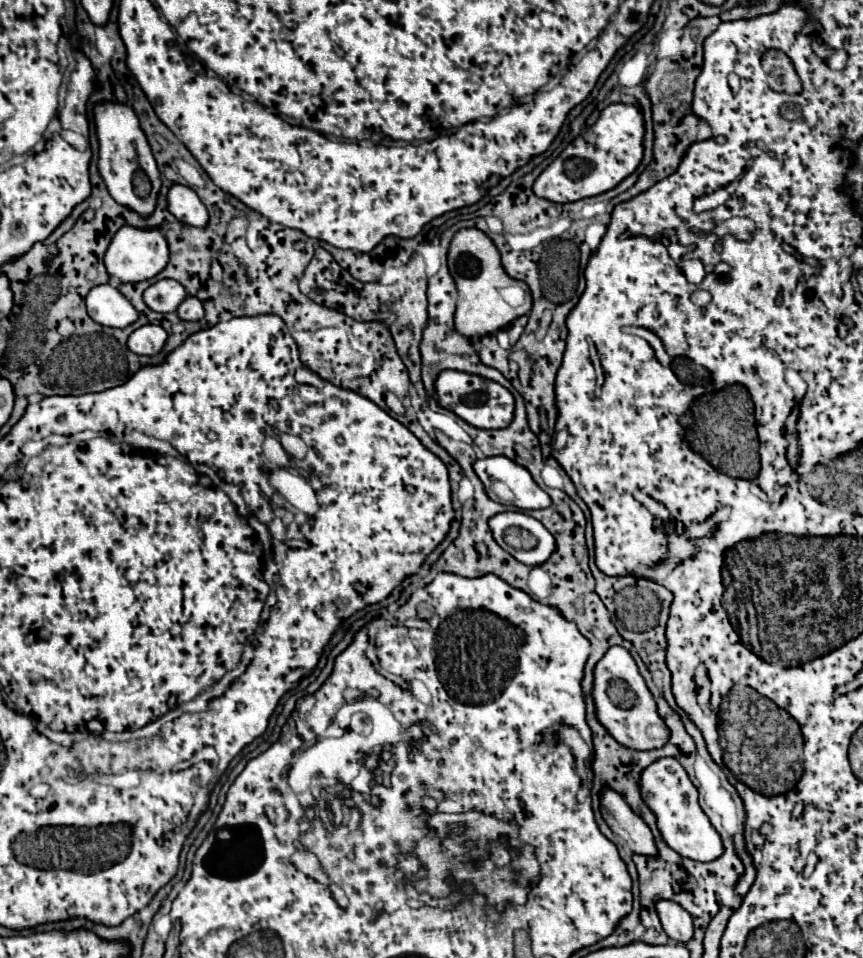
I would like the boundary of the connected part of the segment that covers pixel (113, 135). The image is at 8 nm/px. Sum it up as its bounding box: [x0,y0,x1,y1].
[94,102,160,216]

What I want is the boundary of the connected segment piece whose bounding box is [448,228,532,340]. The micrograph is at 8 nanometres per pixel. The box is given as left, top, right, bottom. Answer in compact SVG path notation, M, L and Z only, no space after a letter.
M478 228L460 230L452 238L450 250L448 250L448 270L450 270L450 276L454 278L456 290L458 290L454 324L456 324L456 330L468 340L478 340L482 336L488 336L488 334L494 334L494 332L506 328L518 316L528 314L528 310L532 306L530 302L526 302L518 308L512 308L508 302L504 302L504 298L500 296L500 288L514 286L514 284L524 288L524 284L518 280L512 280L504 272L504 268L500 264L500 252L492 244L492 240Z

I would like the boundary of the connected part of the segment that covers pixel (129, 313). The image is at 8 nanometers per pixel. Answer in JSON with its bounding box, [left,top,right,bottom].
[86,284,138,328]

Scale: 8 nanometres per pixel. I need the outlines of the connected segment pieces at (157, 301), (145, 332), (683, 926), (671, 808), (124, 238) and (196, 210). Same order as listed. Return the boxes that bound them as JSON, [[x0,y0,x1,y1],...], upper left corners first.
[[144,280,186,312],[128,324,168,356],[656,900,694,942],[640,758,722,862],[104,226,168,282],[168,184,208,226]]

